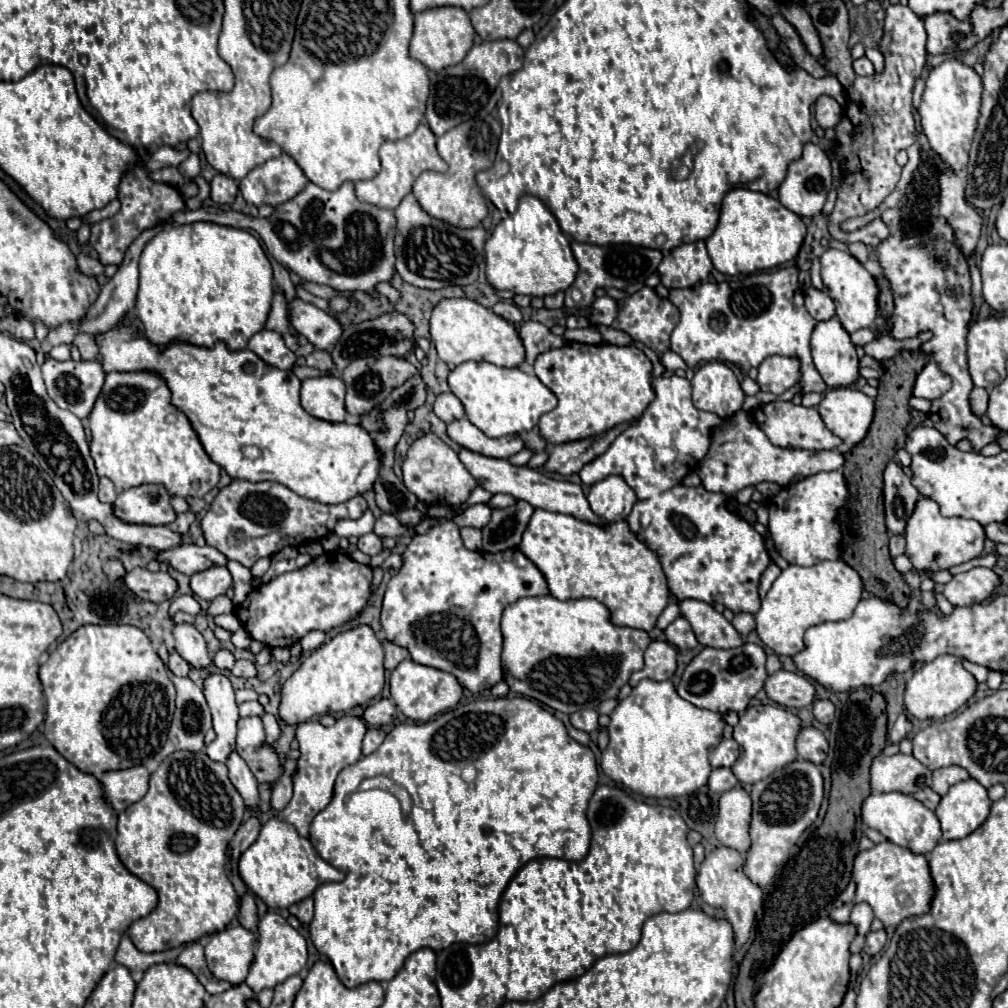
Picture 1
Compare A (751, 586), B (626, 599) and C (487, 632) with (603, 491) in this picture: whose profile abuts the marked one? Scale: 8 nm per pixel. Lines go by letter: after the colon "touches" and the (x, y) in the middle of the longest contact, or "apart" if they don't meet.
A: touches (631, 510)
B: touches (616, 521)
C: apart

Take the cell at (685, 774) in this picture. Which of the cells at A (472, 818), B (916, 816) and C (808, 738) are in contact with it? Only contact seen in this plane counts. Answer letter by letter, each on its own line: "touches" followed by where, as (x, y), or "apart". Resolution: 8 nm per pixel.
A: touches (599, 767)
B: apart
C: apart

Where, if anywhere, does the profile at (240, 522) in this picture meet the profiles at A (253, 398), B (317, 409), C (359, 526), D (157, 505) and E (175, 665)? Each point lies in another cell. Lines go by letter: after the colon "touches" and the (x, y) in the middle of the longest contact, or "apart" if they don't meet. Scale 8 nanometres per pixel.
A: touches (295, 492)
B: apart
C: touches (349, 519)
D: apart
E: apart

